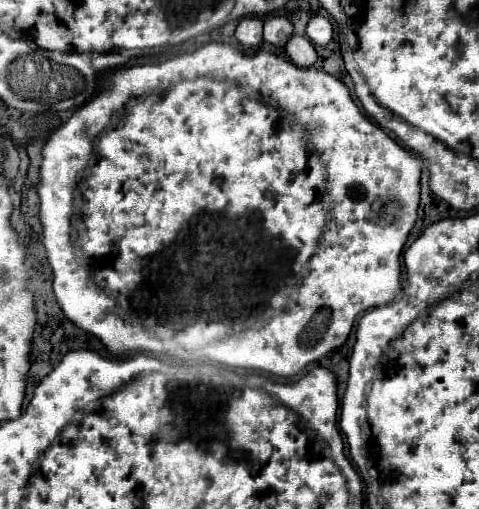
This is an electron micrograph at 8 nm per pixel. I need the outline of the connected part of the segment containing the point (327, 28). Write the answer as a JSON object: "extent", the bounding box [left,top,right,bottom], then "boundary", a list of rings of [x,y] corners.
{"extent":[307,16,333,44],"boundary":[[[313,16],[307,24],[307,38],[313,42],[313,44],[327,44],[333,36],[333,28],[331,28],[331,22],[323,16]]]}

